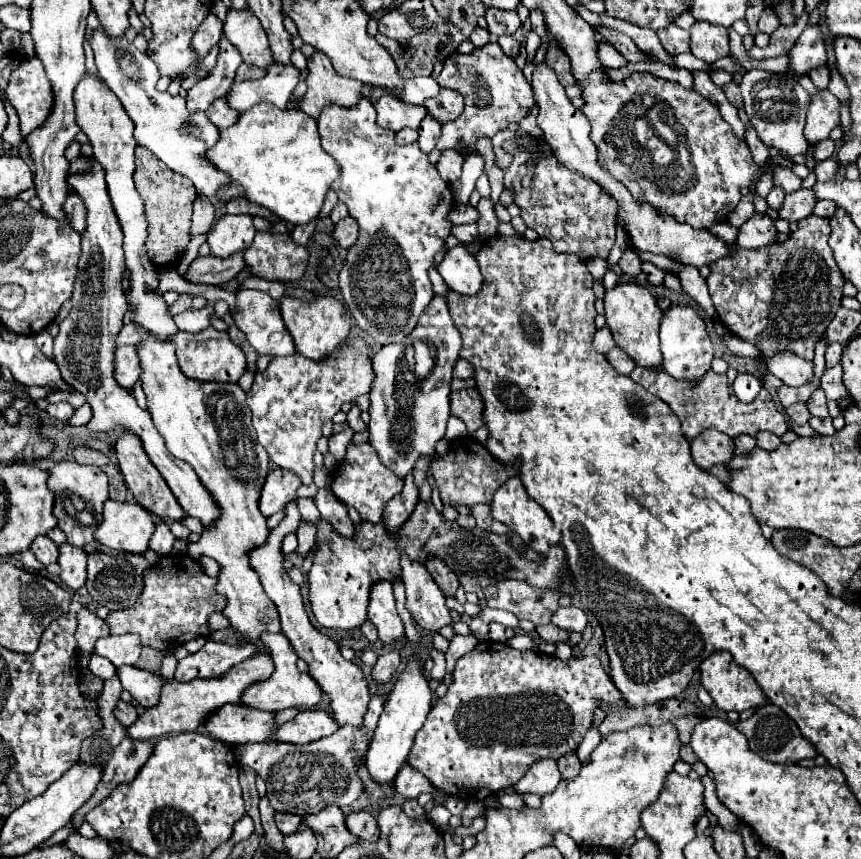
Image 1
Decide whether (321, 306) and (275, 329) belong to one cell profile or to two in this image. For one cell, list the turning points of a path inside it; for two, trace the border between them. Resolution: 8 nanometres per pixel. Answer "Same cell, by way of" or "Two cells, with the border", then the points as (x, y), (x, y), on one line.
Two cells, with the border (279, 301), (281, 318), (283, 319), (283, 322), (285, 323), (287, 330), (291, 333), (291, 336), (293, 337), (296, 353)

